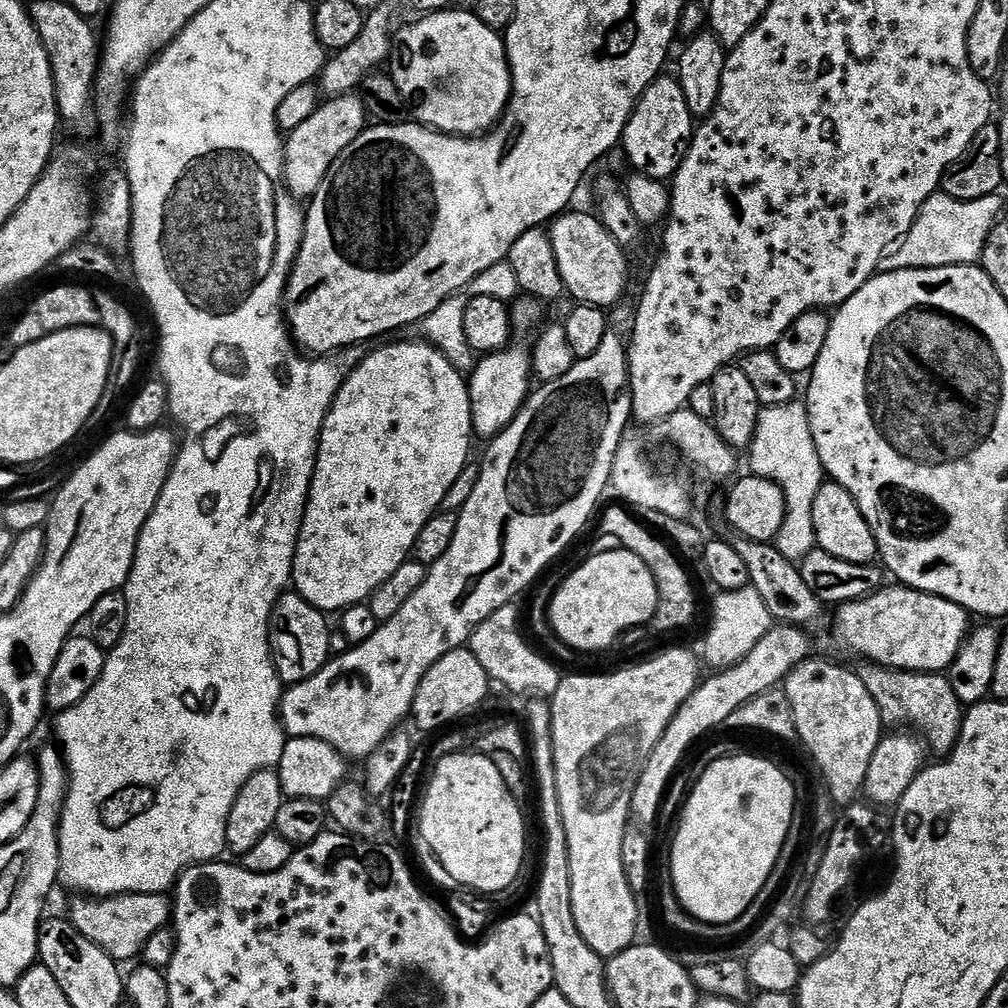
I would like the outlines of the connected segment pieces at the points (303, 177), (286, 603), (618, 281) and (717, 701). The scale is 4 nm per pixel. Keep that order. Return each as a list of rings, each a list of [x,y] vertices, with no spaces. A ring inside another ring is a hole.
[[[349,94],[325,99],[306,122],[287,133],[282,184],[288,195],[297,198],[312,197],[322,178],[326,178],[334,158],[338,158],[338,154],[342,154],[342,150],[346,150],[346,146],[350,146],[350,142],[354,142],[354,138],[358,138],[365,127],[366,111],[359,95]]]
[[[285,590],[276,597],[276,603],[272,605],[272,617],[268,623],[268,642],[272,646],[272,661],[277,674],[280,675],[281,685],[301,684],[302,681],[318,674],[318,670],[322,670],[328,663],[330,653],[333,651],[332,636],[328,633],[328,620],[329,617],[325,613],[303,600],[300,593],[295,590]]]
[[[565,211],[550,224],[552,245],[554,254],[558,258],[558,270],[562,274],[564,291],[569,297],[573,296],[573,301],[594,304],[605,310],[611,309],[611,304],[616,304],[623,298],[624,287],[628,284],[628,264],[624,261],[625,249],[621,248],[618,242],[614,242],[614,238],[610,238],[610,234],[606,230],[606,226],[602,226],[599,216],[591,211],[588,211],[589,213],[572,211]]]
[[[777,623],[769,630],[764,638],[752,650],[746,654],[732,668],[716,670],[712,677],[701,679],[696,688],[682,702],[682,706],[674,714],[674,718],[666,726],[662,738],[654,746],[654,750],[648,753],[648,759],[644,761],[640,769],[640,776],[636,780],[636,789],[632,795],[631,815],[636,816],[641,825],[652,824],[656,815],[660,812],[660,803],[664,800],[664,791],[676,772],[676,767],[684,760],[688,747],[695,740],[700,740],[711,728],[728,724],[730,714],[738,710],[746,702],[750,702],[754,696],[769,692],[771,688],[783,685],[789,673],[801,663],[809,659],[812,644],[808,641],[809,633],[805,629],[797,628],[791,624]]]

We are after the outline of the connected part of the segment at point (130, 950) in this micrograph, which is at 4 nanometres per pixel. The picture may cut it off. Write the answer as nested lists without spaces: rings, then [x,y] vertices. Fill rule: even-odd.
[[[126,892],[107,897],[76,896],[68,918],[72,925],[117,962],[141,953],[145,941],[161,931],[171,919],[171,901],[163,893]]]

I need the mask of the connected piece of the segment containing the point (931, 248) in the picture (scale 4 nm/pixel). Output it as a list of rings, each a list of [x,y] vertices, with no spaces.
[[[943,194],[931,196],[922,206],[914,226],[880,259],[880,272],[903,268],[941,268],[955,264],[976,264],[983,257],[992,227],[1002,215],[999,195],[977,200],[955,200]]]

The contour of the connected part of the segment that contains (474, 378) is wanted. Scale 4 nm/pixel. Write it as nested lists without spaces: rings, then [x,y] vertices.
[[[507,346],[500,352],[481,355],[468,380],[469,400],[472,403],[472,431],[477,437],[497,436],[520,413],[520,407],[530,395],[528,376],[533,375],[532,361],[527,347]]]

